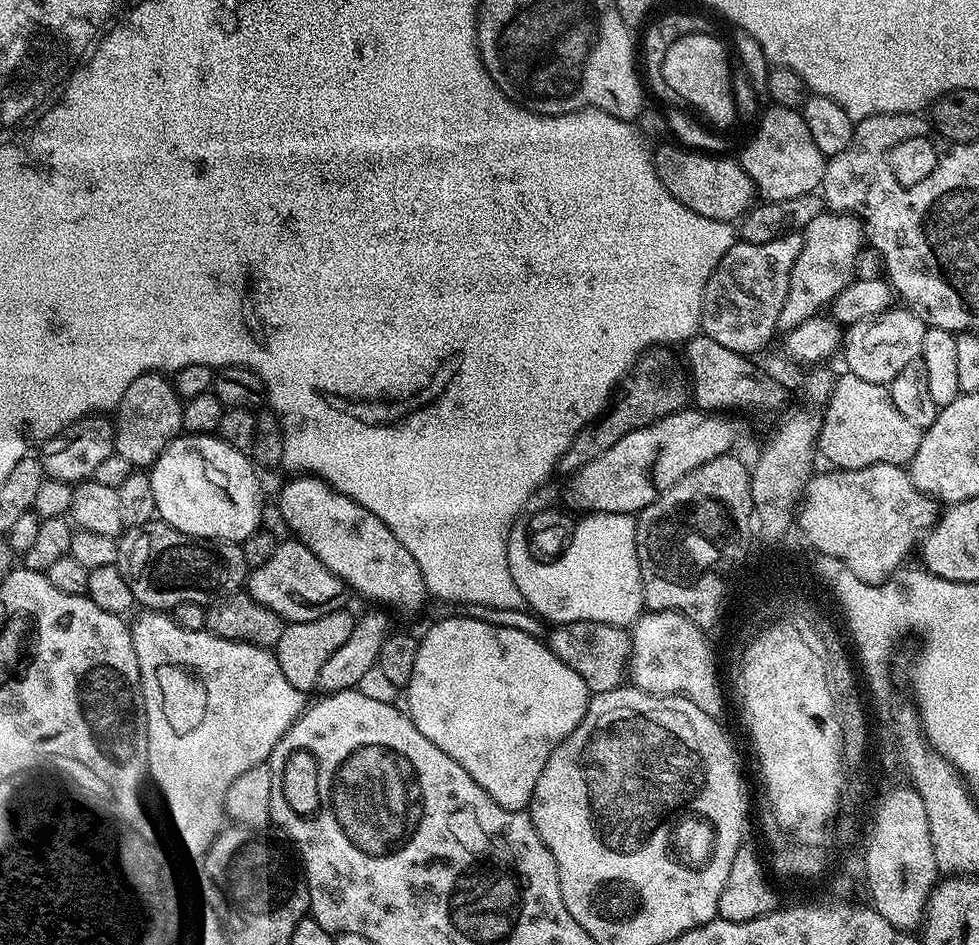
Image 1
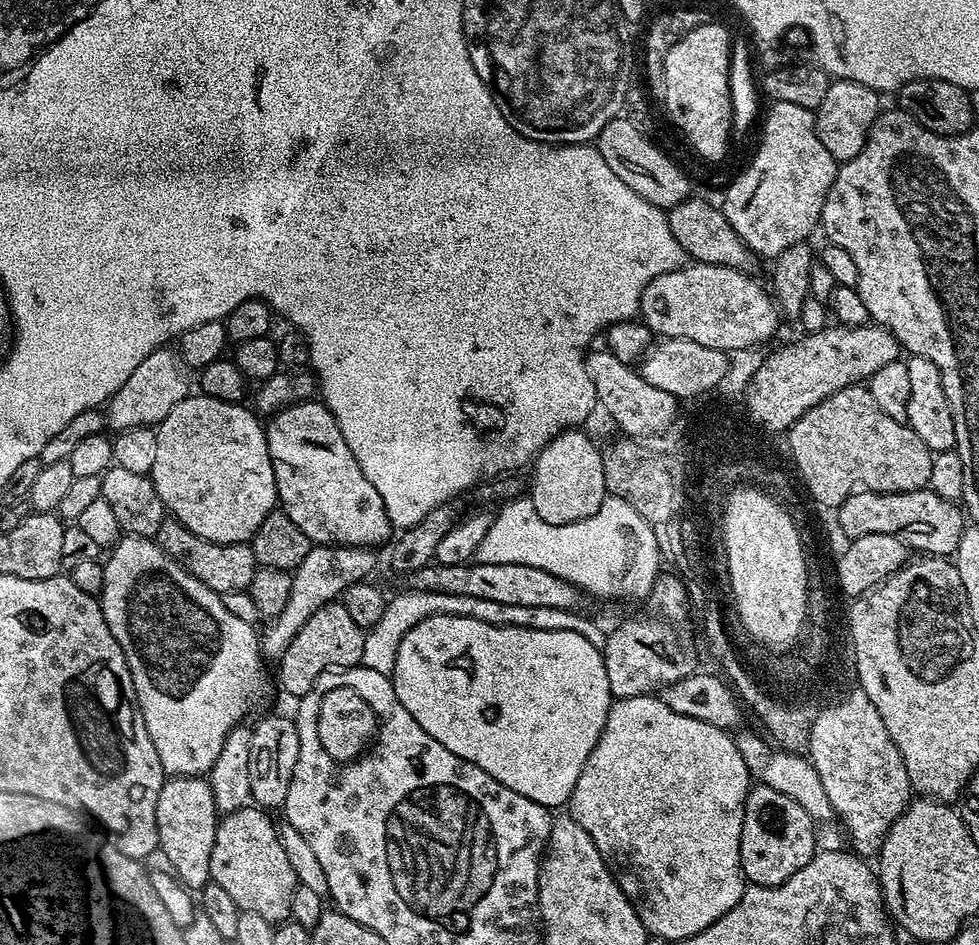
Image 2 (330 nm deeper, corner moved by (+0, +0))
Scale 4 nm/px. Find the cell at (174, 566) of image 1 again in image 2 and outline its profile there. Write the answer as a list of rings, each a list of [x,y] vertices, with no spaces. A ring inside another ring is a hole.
[[[175,518],[164,519],[154,539],[170,559],[177,560],[190,574],[194,574],[194,578],[221,594],[248,589],[258,567],[251,543],[215,544],[194,534]]]

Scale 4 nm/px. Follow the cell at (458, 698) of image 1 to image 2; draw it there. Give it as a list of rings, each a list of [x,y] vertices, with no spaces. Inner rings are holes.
[[[450,613],[426,617],[405,634],[401,645],[398,646],[390,679],[394,686],[394,694],[398,694],[398,702],[402,702],[406,710],[410,710],[410,718],[414,718],[414,722],[418,722],[418,726],[422,726],[422,730],[426,730],[430,738],[442,742],[442,746],[446,746],[450,754],[458,754],[458,758],[486,770],[490,778],[514,790],[514,794],[522,794],[522,798],[530,798],[530,802],[538,802],[549,810],[560,810],[567,805],[574,790],[574,782],[578,782],[578,774],[582,774],[582,766],[586,766],[586,758],[590,758],[590,750],[594,750],[606,726],[606,718],[614,699],[610,690],[610,678],[606,678],[603,651],[590,646],[590,642],[586,642],[582,634],[574,634],[570,630],[519,628],[518,625],[488,625],[476,618]]]

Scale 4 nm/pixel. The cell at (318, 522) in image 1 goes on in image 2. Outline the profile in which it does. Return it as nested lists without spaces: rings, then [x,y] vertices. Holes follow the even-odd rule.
[[[316,398],[303,400],[300,404],[291,404],[288,408],[277,412],[275,416],[267,421],[266,431],[268,433],[270,458],[274,466],[274,482],[276,483],[279,507],[290,518],[290,522],[294,522],[294,526],[298,526],[298,530],[302,530],[302,534],[306,534],[306,538],[312,540],[313,545],[345,544],[346,546],[375,549],[377,547],[376,544],[385,543],[384,545],[387,545],[389,543],[394,529],[390,518],[386,514],[386,506],[382,506],[382,494],[378,494],[378,490],[374,490],[374,486],[370,486],[370,478],[366,478],[366,474],[362,474],[362,466],[358,466],[358,462],[354,458],[350,446],[346,446],[346,438],[342,438],[342,430],[338,430],[336,417],[333,416],[332,411],[330,411],[325,404]]]

